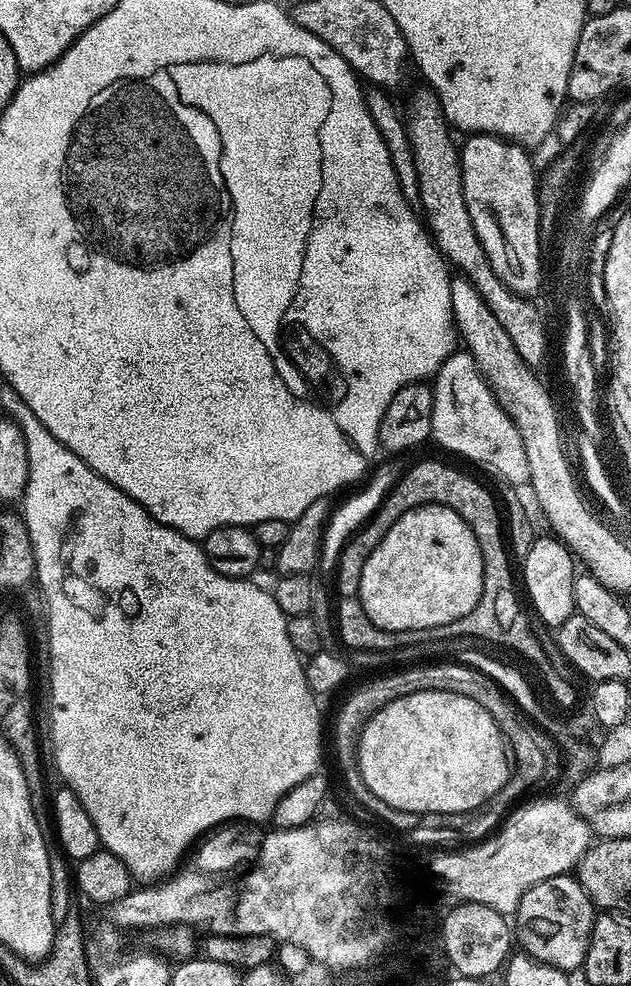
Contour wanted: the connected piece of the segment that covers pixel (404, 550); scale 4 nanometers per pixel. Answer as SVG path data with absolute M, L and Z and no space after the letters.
M421 504L420 507L412 508L406 514L402 514L402 518L398 518L398 522L394 522L394 526L390 526L386 538L382 538L382 542L378 542L378 550L374 550L374 554L370 554L370 558L366 558L366 566L362 570L360 579L358 599L360 605L366 610L370 622L382 631L403 633L426 630L428 627L446 626L448 623L454 622L455 619L470 614L470 610L474 610L474 606L478 606L483 581L482 554L478 550L478 538L474 538L470 526L466 526L466 522L462 522L462 518L458 518L458 514L454 514L454 510L450 510L445 504Z

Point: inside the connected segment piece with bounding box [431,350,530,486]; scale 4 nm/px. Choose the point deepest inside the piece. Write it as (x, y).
(467, 419)

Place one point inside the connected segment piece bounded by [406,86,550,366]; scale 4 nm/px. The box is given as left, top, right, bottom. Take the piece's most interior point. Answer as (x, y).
(439, 178)

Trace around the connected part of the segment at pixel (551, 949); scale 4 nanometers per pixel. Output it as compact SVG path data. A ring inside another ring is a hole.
M571 875L551 876L526 890L514 913L514 936L525 953L541 964L565 970L579 969L586 958L592 933L594 905Z

